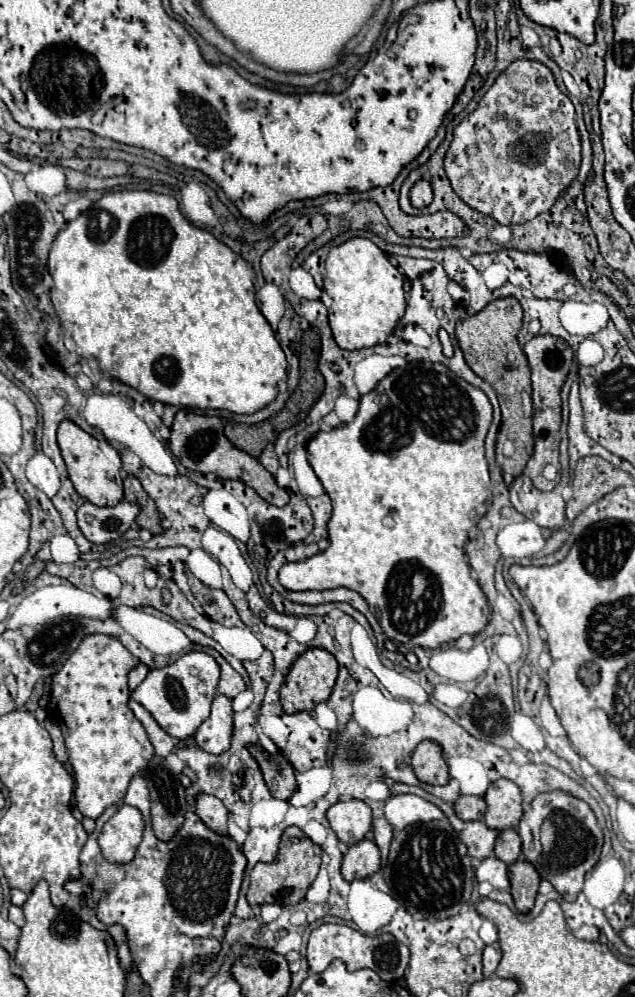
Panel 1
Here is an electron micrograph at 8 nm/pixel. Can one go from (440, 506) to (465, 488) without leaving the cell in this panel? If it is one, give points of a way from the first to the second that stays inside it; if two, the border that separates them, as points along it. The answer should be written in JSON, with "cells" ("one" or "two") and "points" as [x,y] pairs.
{"cells":"one","points":[[452,494]]}

